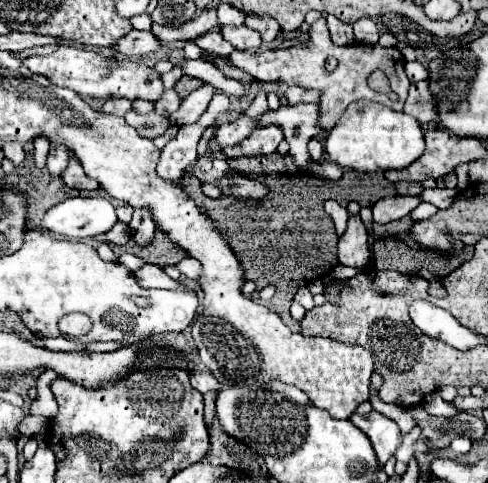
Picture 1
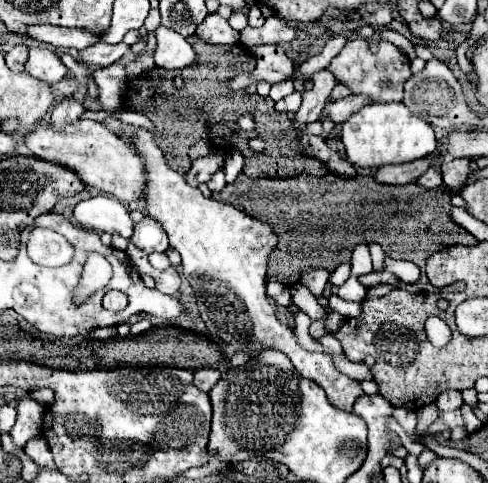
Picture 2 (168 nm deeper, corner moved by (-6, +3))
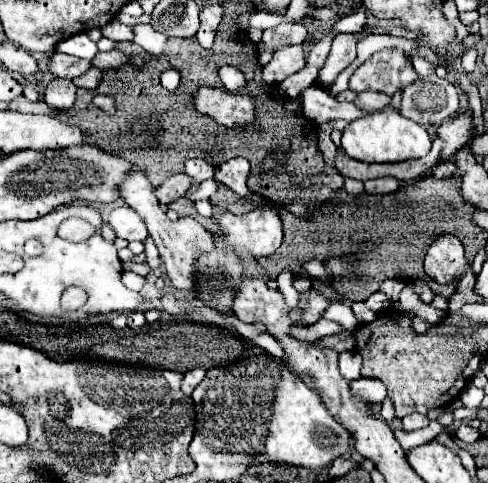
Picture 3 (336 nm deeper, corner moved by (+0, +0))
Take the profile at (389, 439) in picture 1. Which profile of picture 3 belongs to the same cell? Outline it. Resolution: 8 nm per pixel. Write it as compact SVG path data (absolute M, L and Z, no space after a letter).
M359 378L351 382L351 394L357 398L363 398L365 402L383 402L387 396L387 390L385 386L381 386L381 382Z

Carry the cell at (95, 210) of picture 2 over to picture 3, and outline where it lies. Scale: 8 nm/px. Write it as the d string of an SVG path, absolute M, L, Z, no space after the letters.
M117 206L109 212L107 224L115 230L117 238L123 238L127 242L131 240L145 240L147 238L147 228L141 222L141 218L129 208L129 206Z

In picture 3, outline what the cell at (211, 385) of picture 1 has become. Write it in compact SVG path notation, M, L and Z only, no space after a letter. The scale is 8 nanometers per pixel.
M193 368L193 370L185 372L183 382L181 382L181 390L183 390L185 396L191 396L191 392L195 390L195 386L199 386L201 380L205 378L205 372L207 370L203 370L203 368Z

